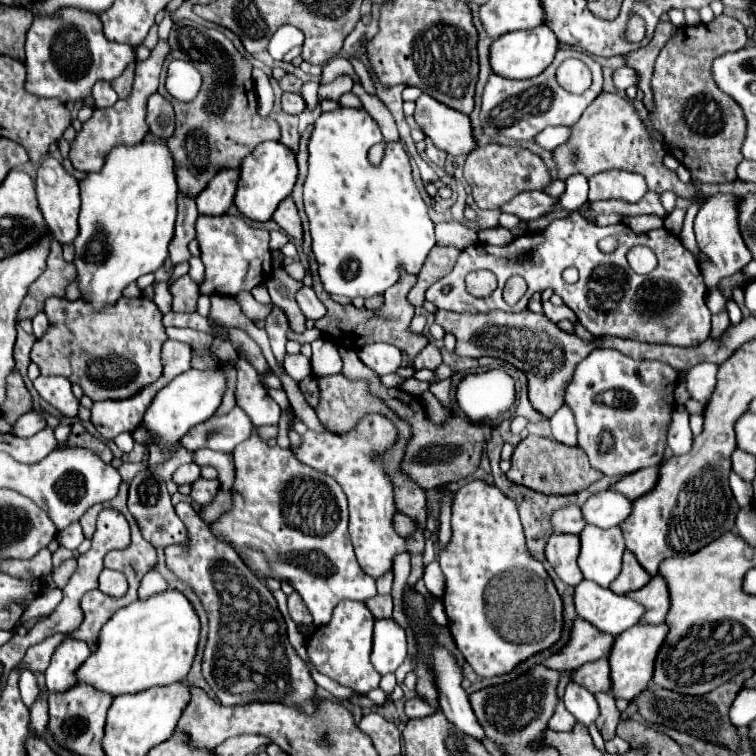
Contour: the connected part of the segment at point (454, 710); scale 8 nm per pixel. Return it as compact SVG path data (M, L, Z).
M432 646L432 656L430 656L432 668L436 672L436 682L438 682L438 692L440 692L440 708L444 716L464 734L476 738L478 742L484 740L484 730L478 724L470 702L468 694L460 686L462 682L462 668L456 666L456 660L450 652L446 652L442 646Z

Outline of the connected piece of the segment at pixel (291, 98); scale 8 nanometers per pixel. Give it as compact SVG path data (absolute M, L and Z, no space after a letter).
M284 92L284 96L282 96L282 110L286 114L300 114L304 110L302 96L294 94L294 92Z

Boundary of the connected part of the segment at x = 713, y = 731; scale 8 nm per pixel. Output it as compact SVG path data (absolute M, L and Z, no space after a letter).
M752 668L740 672L738 676L734 676L730 682L718 686L716 690L712 690L710 694L704 696L686 696L686 694L678 694L672 690L662 690L662 688L644 688L642 694L638 694L636 698L630 700L630 704L638 706L638 714L650 722L650 724L664 724L664 726L672 726L680 732L686 732L694 738L718 744L728 748L732 754L740 752L740 736L738 736L738 728L734 728L734 724L730 724L730 704L734 702L736 694L740 692L740 688L744 686L744 682L754 674Z

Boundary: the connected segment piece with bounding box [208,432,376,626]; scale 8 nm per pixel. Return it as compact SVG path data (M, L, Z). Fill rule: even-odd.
M256 432L232 452L236 464L236 480L232 486L232 508L224 512L218 520L210 522L210 530L214 536L228 546L232 546L238 556L248 564L258 578L268 580L276 578L280 582L288 582L302 596L308 606L314 626L326 624L332 616L334 606L340 600L368 600L376 596L374 578L366 576L354 556L354 548L350 544L348 534L348 500L342 492L342 486L332 476L318 472L300 460L296 460L290 448L270 448L264 444Z

